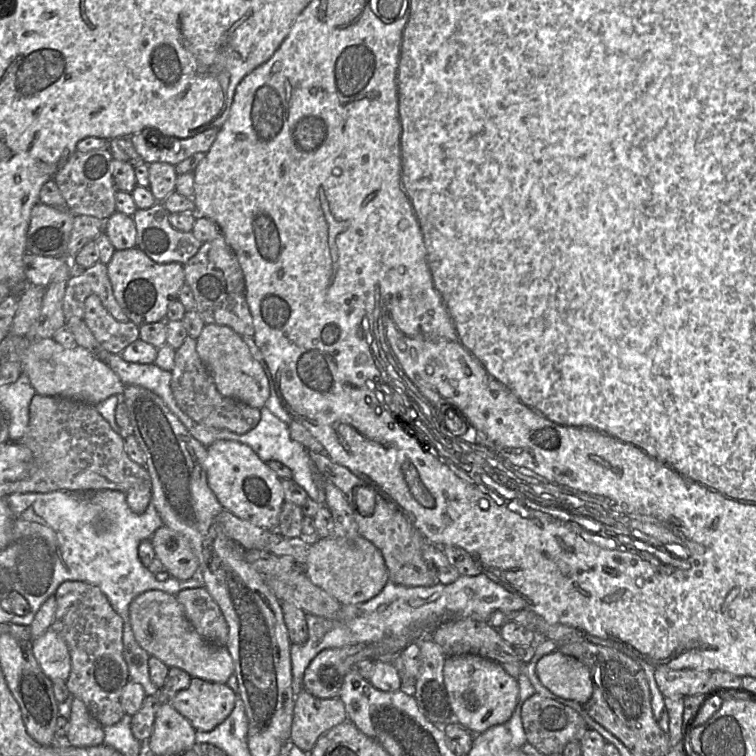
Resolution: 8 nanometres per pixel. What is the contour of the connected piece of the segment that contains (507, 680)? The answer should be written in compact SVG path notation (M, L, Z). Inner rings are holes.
M479 655L447 656L443 676L454 719L471 733L503 724L513 715L519 701L518 679L509 675L502 664Z

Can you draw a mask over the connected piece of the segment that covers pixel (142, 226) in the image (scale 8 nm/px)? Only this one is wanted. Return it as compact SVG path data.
M162 202L150 208L137 209L133 219L137 230L137 247L157 263L186 264L200 249L201 243L192 231L182 232L169 222L169 212Z

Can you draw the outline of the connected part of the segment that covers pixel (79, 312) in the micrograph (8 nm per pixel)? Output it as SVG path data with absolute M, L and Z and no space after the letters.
M101 261L68 279L63 301L66 321L72 317L83 320L85 301L90 295L98 295L103 306L115 319L129 321L115 298L107 264Z

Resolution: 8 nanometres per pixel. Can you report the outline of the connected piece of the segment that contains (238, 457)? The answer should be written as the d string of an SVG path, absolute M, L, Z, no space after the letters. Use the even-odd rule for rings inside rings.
M233 440L215 441L207 447L205 472L208 486L223 510L255 526L277 530L285 501L281 480L249 446Z

